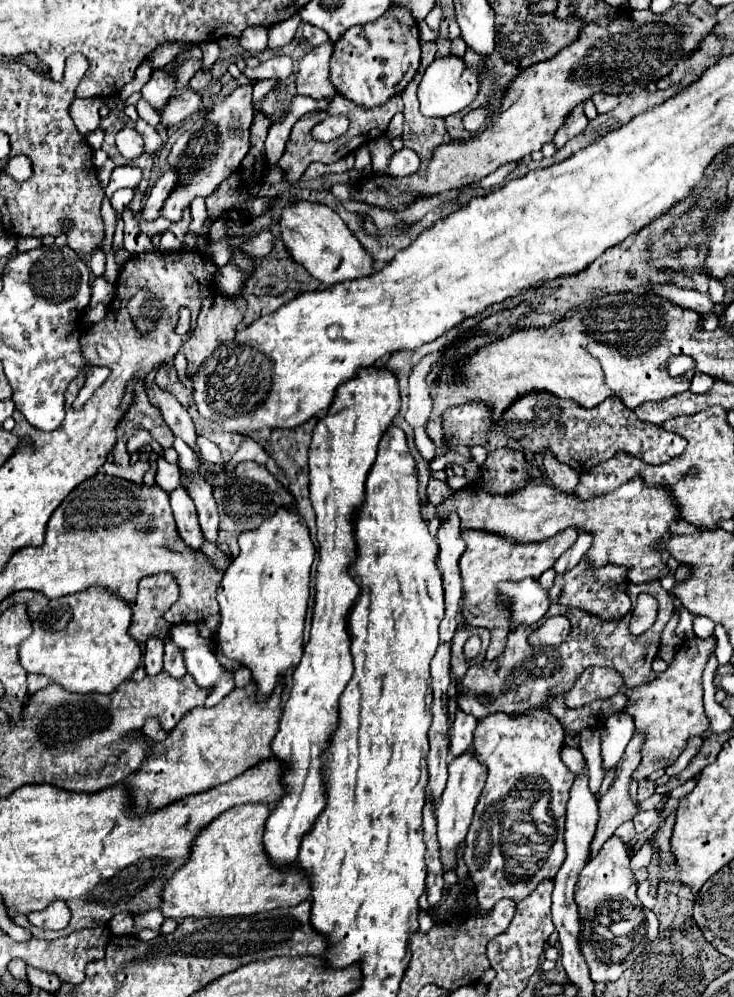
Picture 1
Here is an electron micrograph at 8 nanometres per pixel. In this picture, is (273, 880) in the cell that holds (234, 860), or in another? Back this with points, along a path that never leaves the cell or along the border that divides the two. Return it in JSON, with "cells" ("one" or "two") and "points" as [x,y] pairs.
{"cells":"one","points":[[268,879]]}

